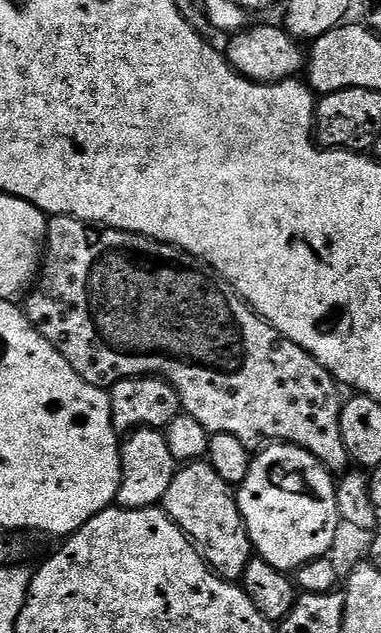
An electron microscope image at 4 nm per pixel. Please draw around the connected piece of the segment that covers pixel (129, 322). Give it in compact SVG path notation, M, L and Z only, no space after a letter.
M51 217L47 223L46 244L45 252L42 256L42 266L38 272L38 278L33 288L26 294L25 301L27 301L27 305L25 304L25 312L29 320L33 323L33 327L66 359L69 363L69 367L73 367L73 371L77 371L77 375L81 375L81 379L85 379L85 383L93 383L93 387L97 387L98 389L110 390L111 386L116 385L121 379L129 379L130 377L163 377L177 391L177 395L183 404L183 412L193 415L193 419L197 419L197 423L201 423L201 427L205 427L208 433L237 435L237 439L241 439L241 443L245 443L249 447L259 447L264 443L296 445L312 453L313 456L327 468L328 473L332 475L342 475L348 472L349 466L352 464L352 459L347 453L345 439L341 439L341 411L343 410L343 404L337 401L337 382L334 375L329 371L325 371L325 367L321 367L321 363L317 363L317 359L313 359L313 355L309 355L309 351L305 351L301 347L297 347L297 343L285 339L285 335L281 335L281 331L277 331L263 317L257 316L257 314L247 306L247 302L236 293L234 287L230 285L224 277L220 277L213 267L209 267L204 261L199 260L198 257L189 255L184 249L178 249L172 245L155 241L152 237L142 237L140 233L126 233L120 229L96 227L88 222L79 221L76 217Z

